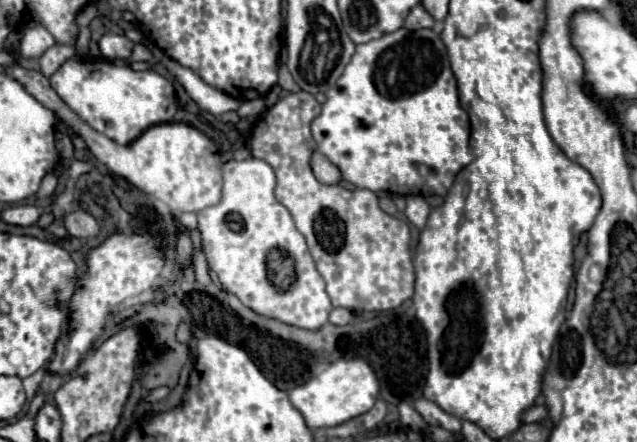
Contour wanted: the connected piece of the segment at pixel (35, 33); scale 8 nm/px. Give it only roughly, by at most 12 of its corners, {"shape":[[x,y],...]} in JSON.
{"shape":[[46,27],[24,31],[20,41],[22,57],[40,57],[54,37]]}

